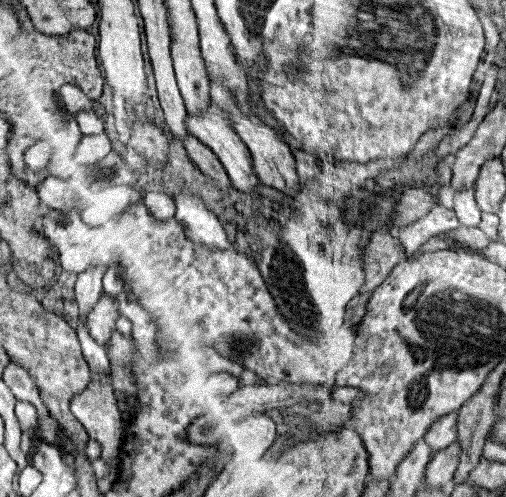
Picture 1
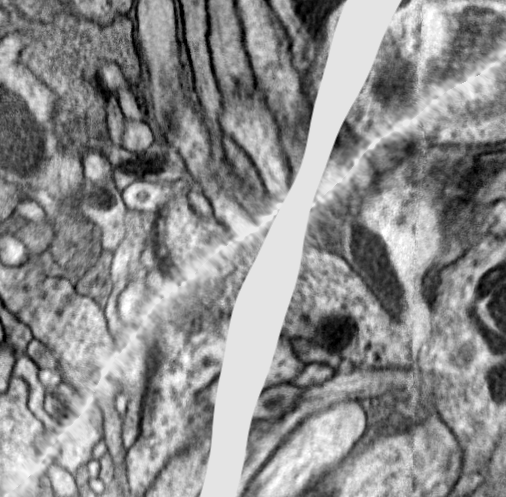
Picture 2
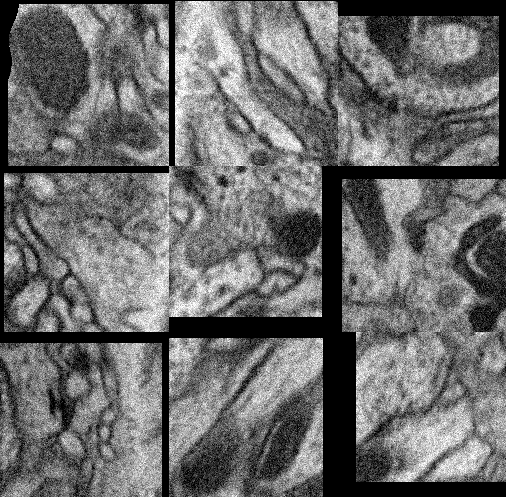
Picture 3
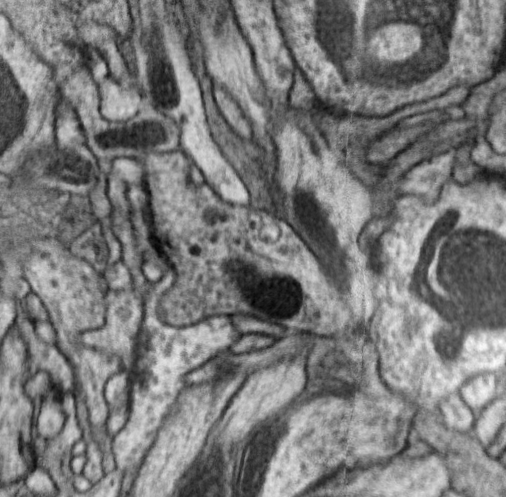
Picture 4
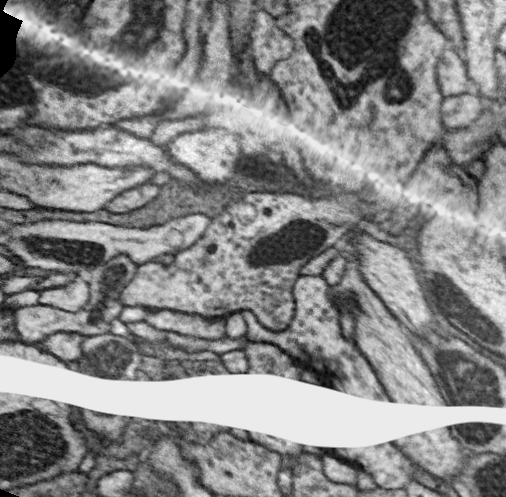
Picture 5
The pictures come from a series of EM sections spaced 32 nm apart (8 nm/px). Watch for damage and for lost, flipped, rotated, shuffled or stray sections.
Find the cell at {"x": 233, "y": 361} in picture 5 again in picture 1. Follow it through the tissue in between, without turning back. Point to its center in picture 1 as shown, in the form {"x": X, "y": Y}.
{"x": 102, "y": 320}

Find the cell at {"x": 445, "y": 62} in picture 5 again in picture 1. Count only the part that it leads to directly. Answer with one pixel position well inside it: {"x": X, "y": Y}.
{"x": 444, "y": 433}

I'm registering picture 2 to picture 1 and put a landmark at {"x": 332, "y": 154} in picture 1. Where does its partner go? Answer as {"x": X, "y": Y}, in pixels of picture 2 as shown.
{"x": 428, "y": 139}

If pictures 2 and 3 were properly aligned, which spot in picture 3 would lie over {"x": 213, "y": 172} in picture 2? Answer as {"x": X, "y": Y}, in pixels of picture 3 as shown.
{"x": 249, "y": 91}

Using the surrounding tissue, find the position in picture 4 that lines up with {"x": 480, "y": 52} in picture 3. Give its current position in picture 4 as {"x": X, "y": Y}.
{"x": 424, "y": 47}

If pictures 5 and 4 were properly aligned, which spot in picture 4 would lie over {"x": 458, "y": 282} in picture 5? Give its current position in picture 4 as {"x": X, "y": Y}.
{"x": 286, "y": 440}

